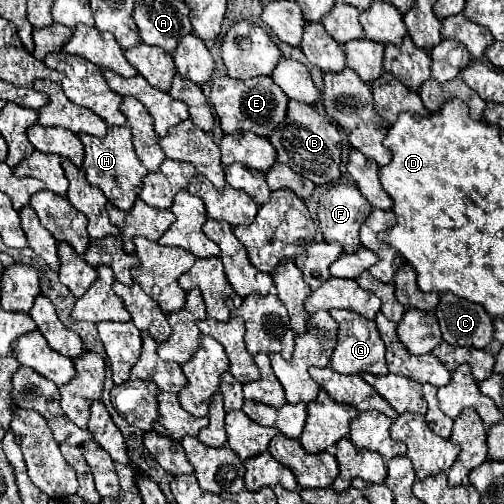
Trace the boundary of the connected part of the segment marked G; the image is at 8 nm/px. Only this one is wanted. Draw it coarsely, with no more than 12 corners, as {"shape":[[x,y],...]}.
{"shape":[[330,310],[340,326],[330,366],[340,374],[388,374],[374,322]]}

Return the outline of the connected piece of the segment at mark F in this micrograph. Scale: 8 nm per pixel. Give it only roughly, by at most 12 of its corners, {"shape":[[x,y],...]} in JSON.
{"shape":[[354,184],[320,196],[316,210],[324,240],[358,250],[358,230],[370,202]]}

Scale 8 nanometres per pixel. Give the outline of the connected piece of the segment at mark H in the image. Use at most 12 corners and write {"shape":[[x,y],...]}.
{"shape":[[128,126],[104,138],[80,134],[82,170],[128,212],[148,170]]}

